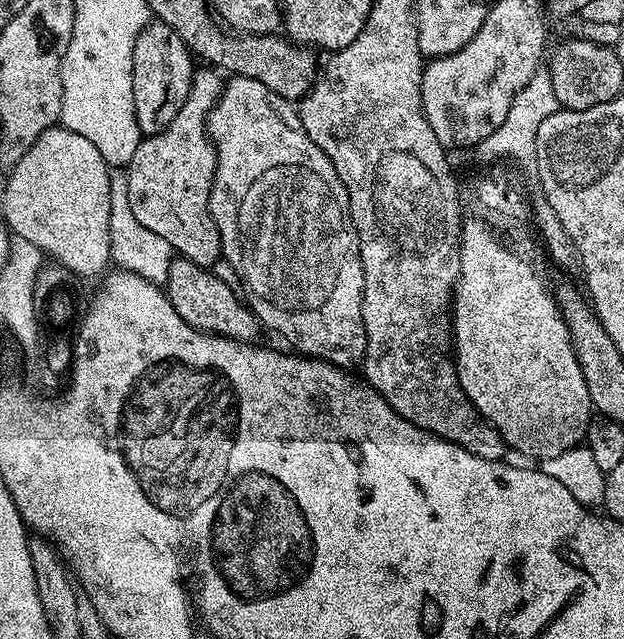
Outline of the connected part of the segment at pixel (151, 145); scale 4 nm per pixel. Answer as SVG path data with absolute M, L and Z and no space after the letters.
M201 67L194 72L193 82L189 88L187 99L183 107L171 119L171 123L163 131L150 133L140 143L127 166L127 199L131 203L131 211L147 231L155 231L167 239L174 254L191 259L191 263L212 267L216 261L222 260L221 236L219 227L209 210L209 196L213 190L213 176L217 166L217 153L213 150L213 142L209 140L207 122L209 112L221 98L223 77L218 70L212 67Z

